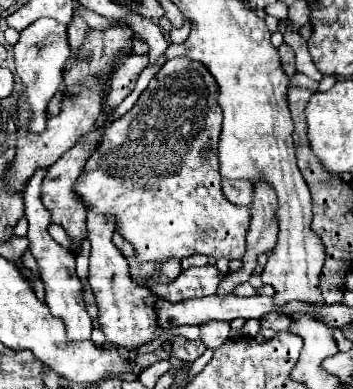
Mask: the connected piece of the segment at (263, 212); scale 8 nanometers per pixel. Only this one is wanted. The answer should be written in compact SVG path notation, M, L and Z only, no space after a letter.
M258 183L254 187L254 201L252 201L252 217L250 217L250 229L246 231L246 255L242 257L244 267L238 271L232 271L230 277L224 277L224 281L218 287L218 297L230 295L232 289L244 281L250 279L256 263L256 257L260 253L272 251L278 237L278 221L276 221L276 193L264 183Z

